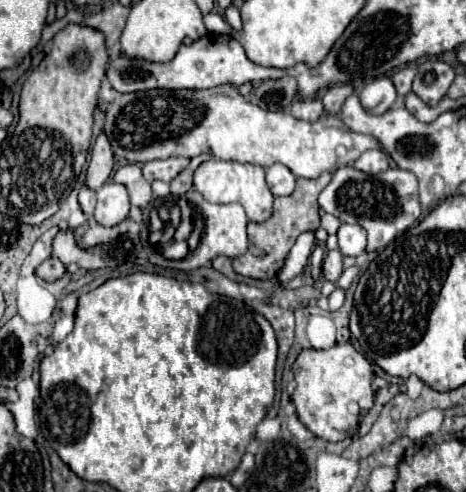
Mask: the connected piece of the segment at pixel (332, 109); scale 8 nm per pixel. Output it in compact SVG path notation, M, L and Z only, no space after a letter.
M332 85L332 87L324 93L324 97L322 97L322 105L324 105L326 113L338 115L344 99L346 99L352 91L354 91L352 85Z

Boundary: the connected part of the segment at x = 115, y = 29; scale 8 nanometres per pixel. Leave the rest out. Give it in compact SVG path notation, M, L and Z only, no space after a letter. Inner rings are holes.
M114 3L94 15L88 15L82 25L86 27L92 27L92 29L98 29L104 33L106 37L106 47L110 49L122 35L122 29L126 25L126 19L128 19L128 7L120 5L120 3Z

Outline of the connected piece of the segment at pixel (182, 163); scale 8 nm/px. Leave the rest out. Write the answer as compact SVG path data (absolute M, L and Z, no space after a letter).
M168 157L168 159L158 159L142 165L142 175L146 181L172 181L186 165L190 159L186 157Z

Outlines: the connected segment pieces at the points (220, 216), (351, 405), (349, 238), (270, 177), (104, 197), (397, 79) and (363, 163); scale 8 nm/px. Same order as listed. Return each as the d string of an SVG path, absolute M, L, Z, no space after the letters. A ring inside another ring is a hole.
M190 189L186 195L188 203L192 203L194 207L198 207L202 219L204 219L204 233L200 237L200 243L198 247L188 253L182 261L172 261L172 267L176 269L182 269L182 271L192 271L192 269L198 269L202 267L204 263L212 261L214 257L218 255L226 255L226 257L238 257L242 255L246 249L248 249L248 239L246 239L246 225L248 225L248 217L246 217L246 211L240 203L228 203L228 205L214 205L214 203L208 203L196 189Z
M336 343L326 351L304 349L294 361L292 371L296 381L292 403L296 405L298 419L306 425L306 429L326 441L354 437L360 419L374 403L372 365L350 343Z
M340 225L338 229L338 245L342 255L358 257L366 249L366 231L358 225Z
M272 165L266 169L266 183L274 195L290 195L296 187L296 177L284 165Z
M106 181L96 193L98 193L98 203L94 209L94 219L100 225L112 227L128 217L130 199L128 199L126 187L112 183L112 181Z
M404 67L396 75L392 75L392 83L394 83L394 87L396 87L396 91L398 91L400 97L404 97L404 95L410 93L414 75L416 75L416 69L414 67Z
M372 149L372 151L366 151L358 161L354 161L354 167L368 175L376 175L378 171L386 171L390 165L382 149Z

